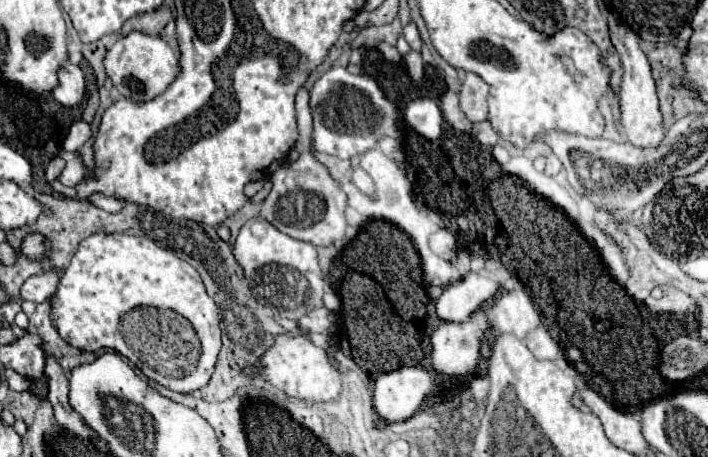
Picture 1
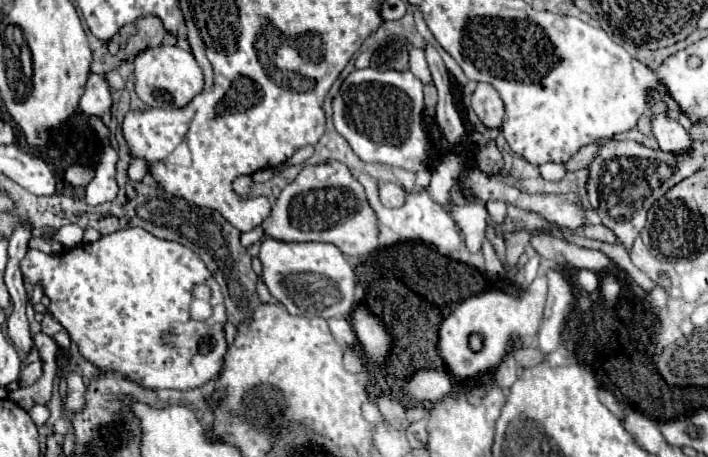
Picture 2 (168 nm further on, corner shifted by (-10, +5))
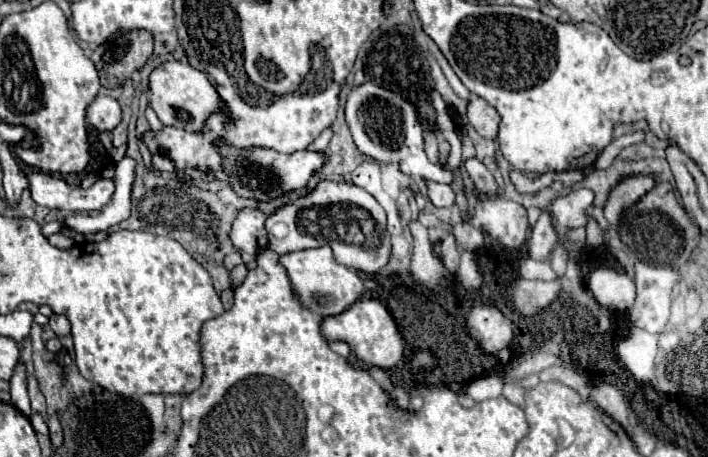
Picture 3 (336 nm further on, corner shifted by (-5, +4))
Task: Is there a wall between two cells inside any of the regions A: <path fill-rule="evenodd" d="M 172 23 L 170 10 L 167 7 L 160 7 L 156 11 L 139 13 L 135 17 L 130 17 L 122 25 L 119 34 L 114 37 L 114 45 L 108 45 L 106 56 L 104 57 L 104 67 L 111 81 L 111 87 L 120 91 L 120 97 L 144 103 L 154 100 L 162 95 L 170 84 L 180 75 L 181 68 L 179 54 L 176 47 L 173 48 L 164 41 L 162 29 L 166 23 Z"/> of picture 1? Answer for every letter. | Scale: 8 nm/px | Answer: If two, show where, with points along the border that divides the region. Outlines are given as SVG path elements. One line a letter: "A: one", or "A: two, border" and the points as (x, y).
A: two, border (118, 35), (124, 35), (131, 30), (138, 30), (151, 35), (162, 35)

